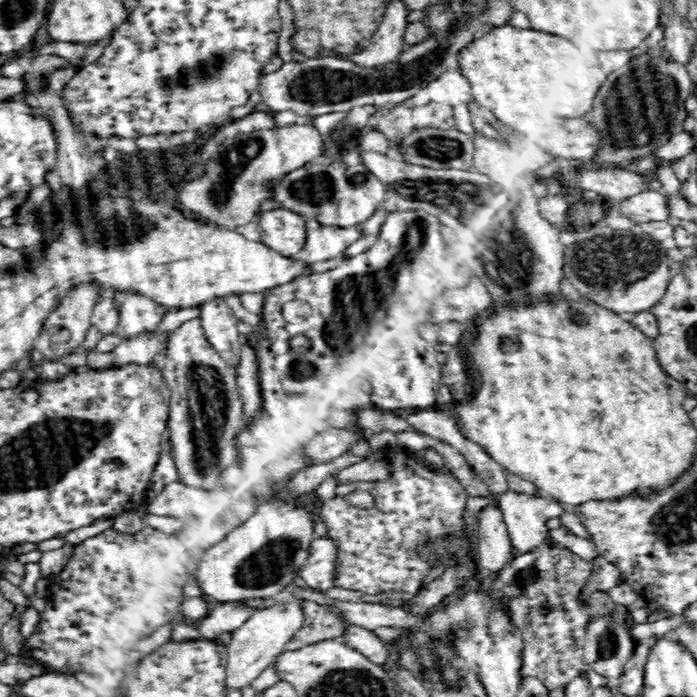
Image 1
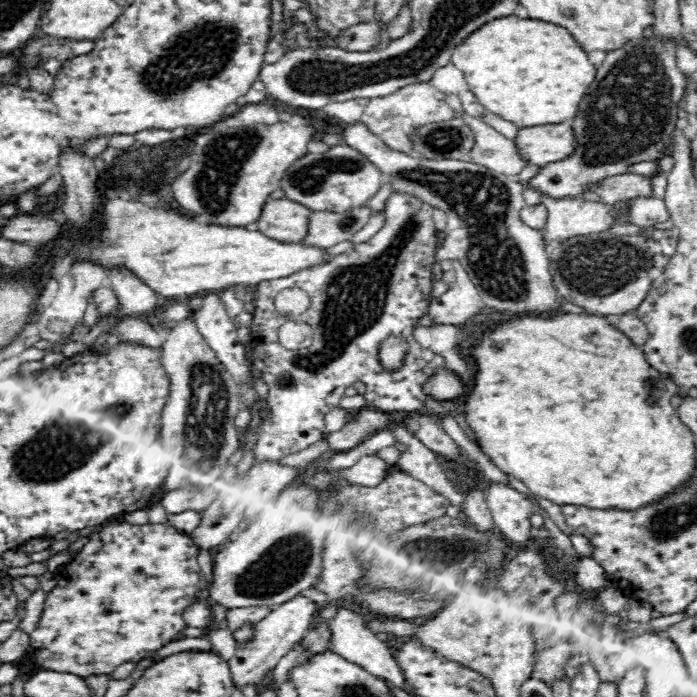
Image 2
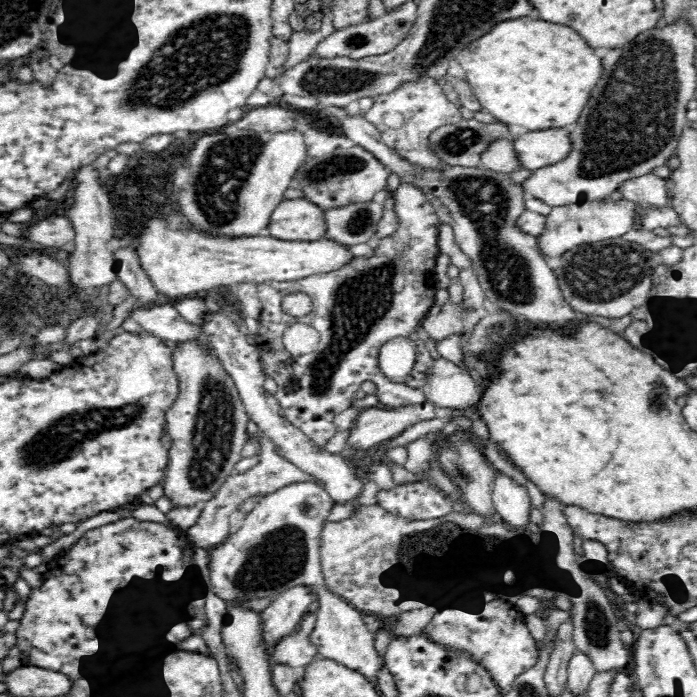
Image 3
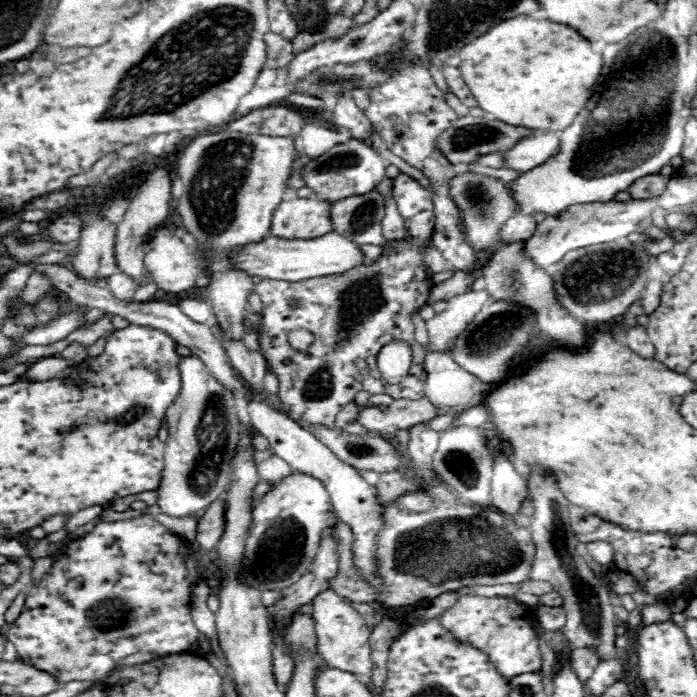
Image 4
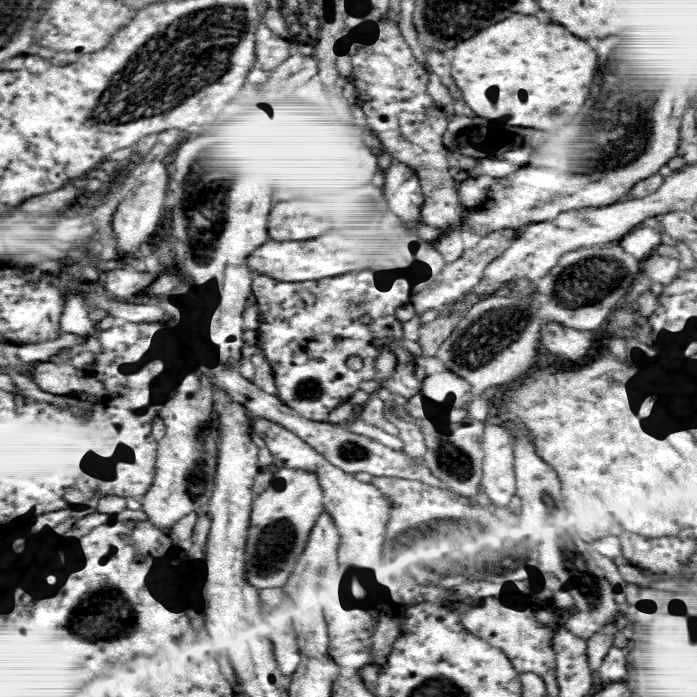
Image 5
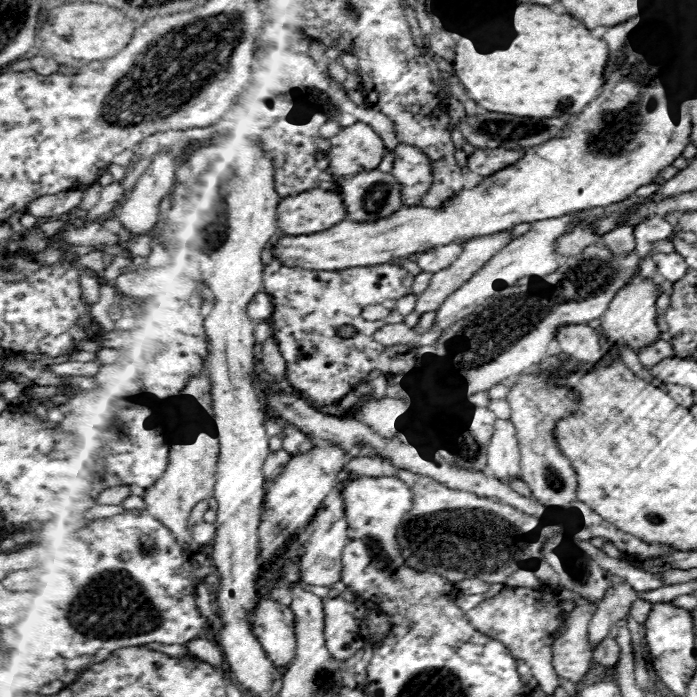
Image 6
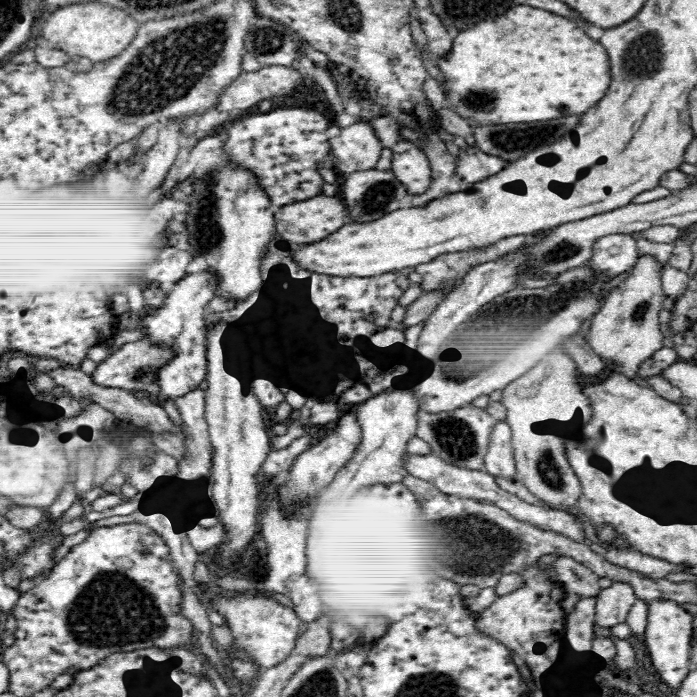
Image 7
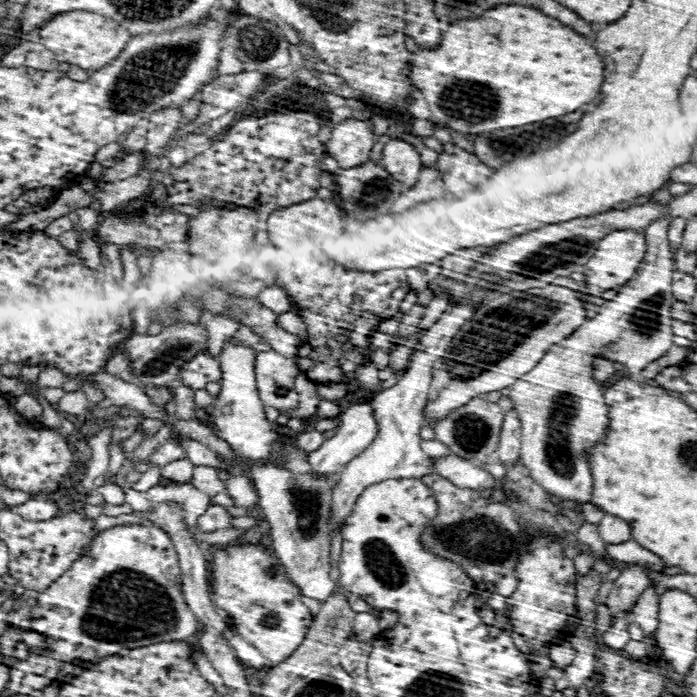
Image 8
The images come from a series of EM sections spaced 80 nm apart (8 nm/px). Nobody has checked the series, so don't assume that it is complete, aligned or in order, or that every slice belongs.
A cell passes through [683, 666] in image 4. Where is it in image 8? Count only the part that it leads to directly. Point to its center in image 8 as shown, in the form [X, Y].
[681, 617]

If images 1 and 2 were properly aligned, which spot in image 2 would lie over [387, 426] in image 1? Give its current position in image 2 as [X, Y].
[376, 429]

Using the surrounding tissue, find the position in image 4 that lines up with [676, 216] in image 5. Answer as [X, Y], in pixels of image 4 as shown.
[682, 214]

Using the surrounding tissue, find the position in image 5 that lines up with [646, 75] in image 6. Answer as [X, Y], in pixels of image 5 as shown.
[638, 83]

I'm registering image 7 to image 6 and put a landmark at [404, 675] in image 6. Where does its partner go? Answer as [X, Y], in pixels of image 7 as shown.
[402, 681]

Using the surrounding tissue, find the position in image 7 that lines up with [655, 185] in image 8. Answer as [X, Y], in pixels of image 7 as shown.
[646, 189]

